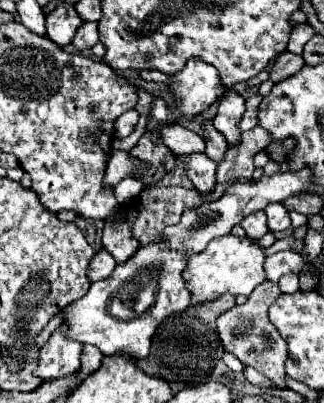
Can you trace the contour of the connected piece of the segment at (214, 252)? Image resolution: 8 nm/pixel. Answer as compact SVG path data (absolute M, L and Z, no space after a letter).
M226 234L216 238L206 246L204 252L194 254L186 266L186 286L192 292L192 304L202 304L208 300L218 298L220 294L234 294L234 296L250 296L252 290L266 280L266 248L262 248L254 238L238 238L234 234Z

